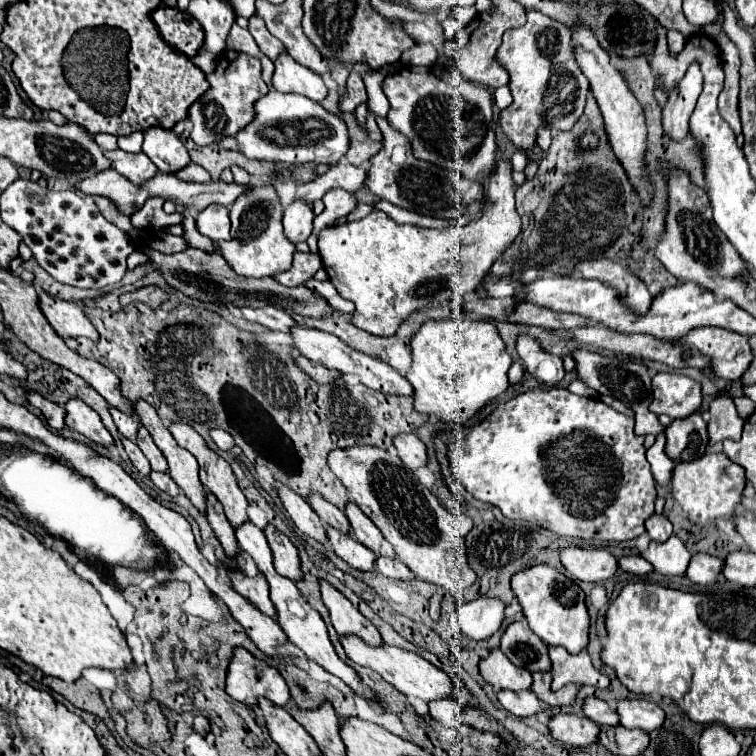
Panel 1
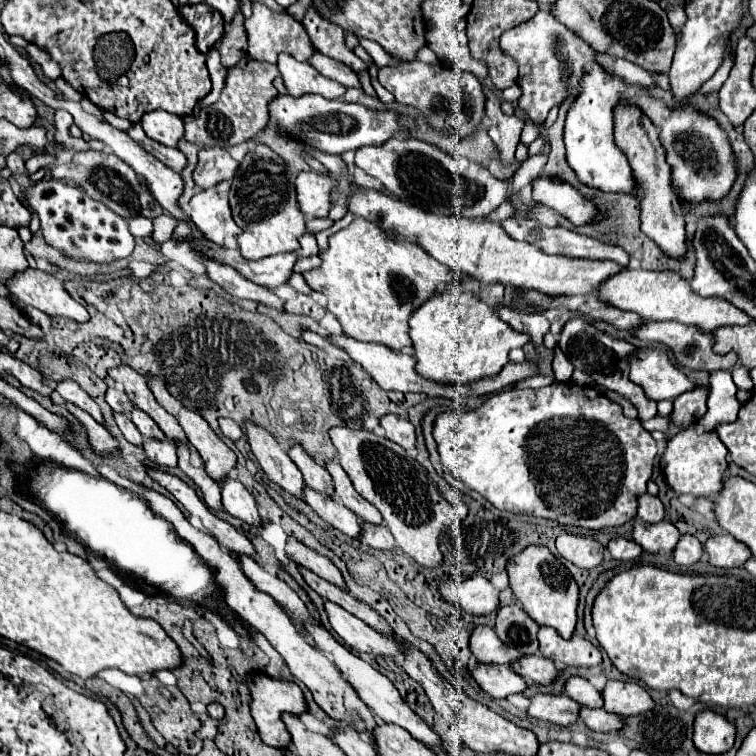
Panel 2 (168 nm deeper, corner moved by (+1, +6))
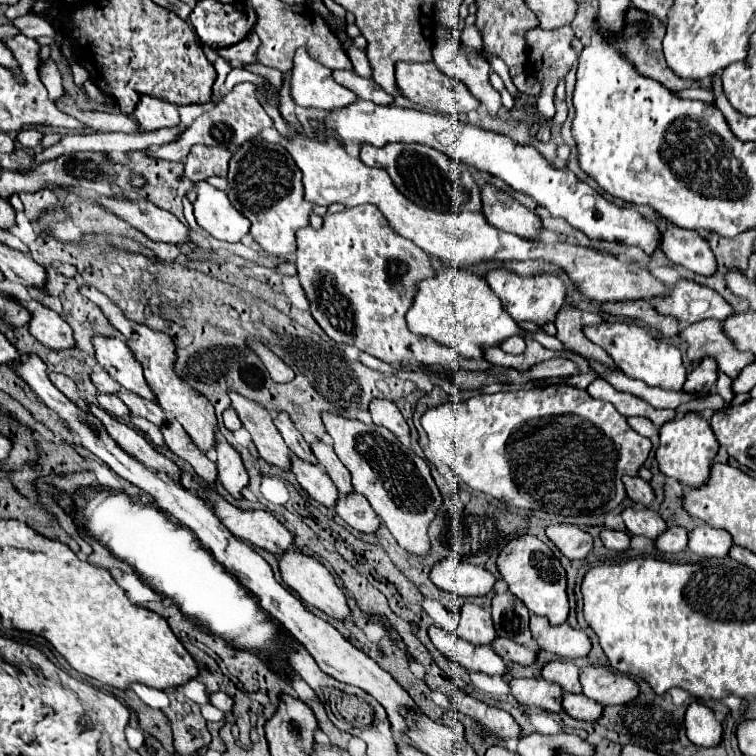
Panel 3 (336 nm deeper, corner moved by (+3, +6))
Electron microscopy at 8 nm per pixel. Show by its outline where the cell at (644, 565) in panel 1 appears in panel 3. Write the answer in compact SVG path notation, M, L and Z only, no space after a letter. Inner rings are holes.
M603 530L601 532L601 540L607 548L615 550L615 552L625 552L631 548L631 538L625 532L617 532L617 530Z

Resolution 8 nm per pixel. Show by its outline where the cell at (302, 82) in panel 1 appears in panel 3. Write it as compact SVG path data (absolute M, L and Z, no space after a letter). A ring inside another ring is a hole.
M299 48L291 70L291 98L297 106L335 110L357 100L357 96L331 80L331 70L311 60L305 48Z

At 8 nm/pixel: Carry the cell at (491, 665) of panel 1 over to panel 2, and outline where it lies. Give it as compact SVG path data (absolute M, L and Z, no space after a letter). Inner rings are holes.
M477 626L471 632L471 652L483 664L511 664L521 654L499 640L491 626Z

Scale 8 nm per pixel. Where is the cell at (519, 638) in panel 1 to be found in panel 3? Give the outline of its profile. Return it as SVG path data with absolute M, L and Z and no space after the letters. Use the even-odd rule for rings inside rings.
M511 592L493 596L491 614L499 636L511 638L517 644L527 644L531 640L529 612L525 604L519 598L515 598Z

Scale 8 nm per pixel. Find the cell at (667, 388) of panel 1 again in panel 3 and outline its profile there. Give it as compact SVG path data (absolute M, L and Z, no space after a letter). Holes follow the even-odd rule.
M603 322L599 326L585 328L585 336L591 342L599 344L607 354L611 354L615 366L619 366L619 370L625 376L643 380L647 386L657 386L663 390L681 390L687 380L687 370L683 366L681 352L667 340L657 340L641 326L635 326L635 324L627 326L621 322L615 322L615 324Z

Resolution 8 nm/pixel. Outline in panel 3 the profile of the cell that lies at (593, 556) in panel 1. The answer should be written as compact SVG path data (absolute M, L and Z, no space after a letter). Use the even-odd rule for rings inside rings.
M569 524L549 526L547 538L569 560L585 560L589 556L589 552L593 550L593 538L587 532L579 530L577 526L569 526Z

